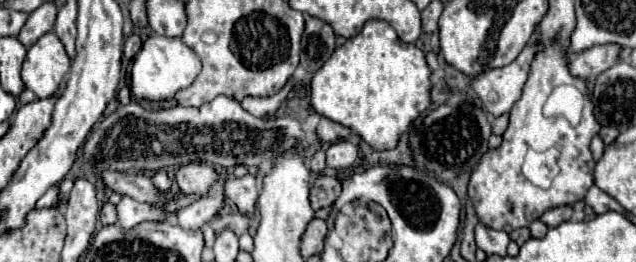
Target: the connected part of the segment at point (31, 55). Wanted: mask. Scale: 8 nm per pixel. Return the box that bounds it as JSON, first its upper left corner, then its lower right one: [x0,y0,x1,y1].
[21,32,71,98]

